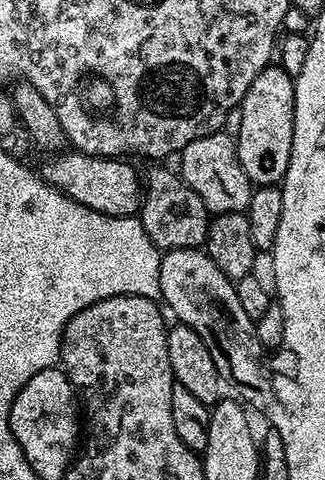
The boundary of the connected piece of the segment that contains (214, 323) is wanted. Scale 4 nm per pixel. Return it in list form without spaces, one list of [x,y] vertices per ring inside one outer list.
[[[194,247],[163,252],[160,256],[160,299],[165,308],[168,306],[177,315],[175,318],[179,322],[194,329],[194,333],[206,341],[221,380],[227,386],[229,383],[245,404],[251,405],[255,399],[267,400],[271,396],[268,376],[272,373],[272,365],[266,361],[266,348],[256,336],[255,322],[246,317],[246,309],[242,309],[235,282],[214,265],[207,253]]]

